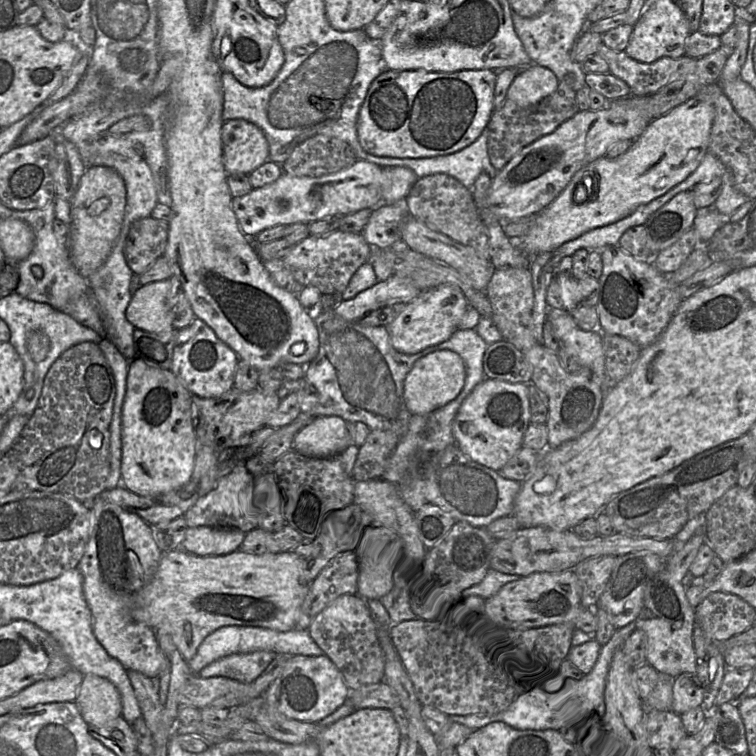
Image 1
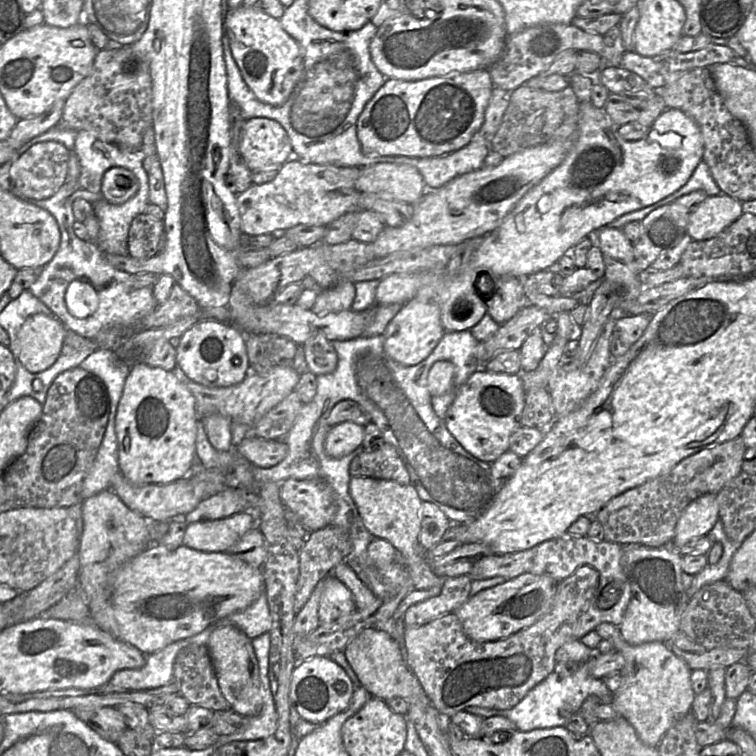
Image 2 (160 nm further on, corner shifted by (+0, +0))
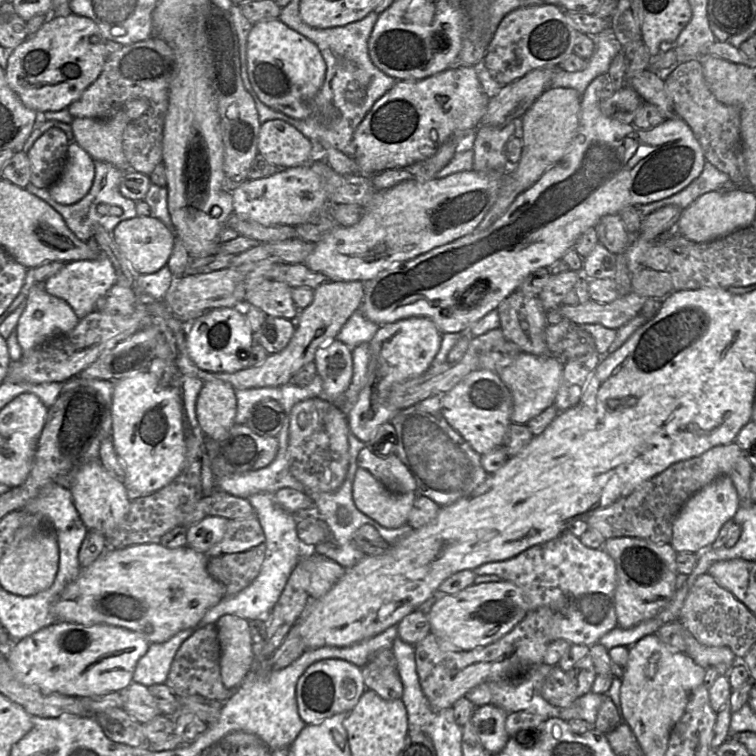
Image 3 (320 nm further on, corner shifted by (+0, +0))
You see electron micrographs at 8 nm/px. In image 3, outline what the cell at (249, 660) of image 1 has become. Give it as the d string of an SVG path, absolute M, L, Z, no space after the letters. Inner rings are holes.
M391 626L382 633L351 646L324 646L316 649L307 649L291 664L275 671L268 670L264 666L261 667L261 663L255 659L255 668L249 672L242 684L233 691L230 699L224 702L218 721L213 726L208 726L207 730L193 744L203 742L213 733L232 724L233 728L226 735L233 731L245 731L255 734L272 752L283 747L290 747L307 725L299 715L296 700L296 684L304 671L311 664L329 658L346 660L356 666L364 667L376 652L383 649L392 649L393 641L397 636L396 626Z

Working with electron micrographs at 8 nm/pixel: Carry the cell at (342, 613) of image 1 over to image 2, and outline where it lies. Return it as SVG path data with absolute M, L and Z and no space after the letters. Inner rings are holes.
M332 573L322 580L322 595L319 603L319 625L329 624L352 613L356 609L347 586Z

